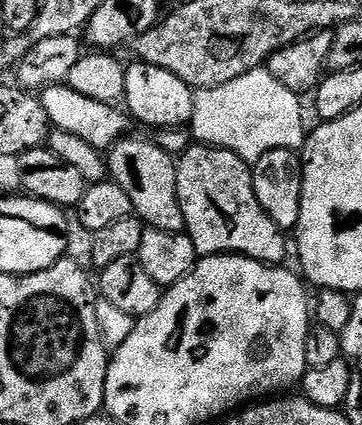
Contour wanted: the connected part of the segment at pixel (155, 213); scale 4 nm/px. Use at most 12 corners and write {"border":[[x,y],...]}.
{"border":[[124,137],[106,156],[135,215],[184,230],[176,160],[151,139]]}

